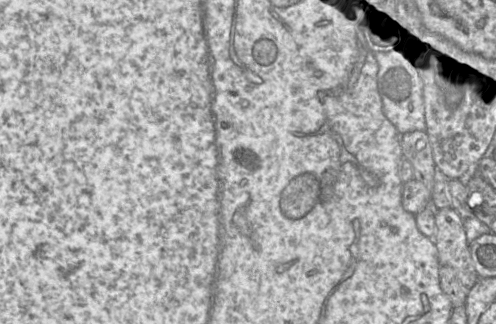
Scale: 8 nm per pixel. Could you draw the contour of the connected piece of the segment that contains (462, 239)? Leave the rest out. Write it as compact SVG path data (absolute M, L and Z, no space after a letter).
M452 207L435 210L436 234L433 238L440 266L454 270L461 284L472 289L479 279L467 241L463 220Z

